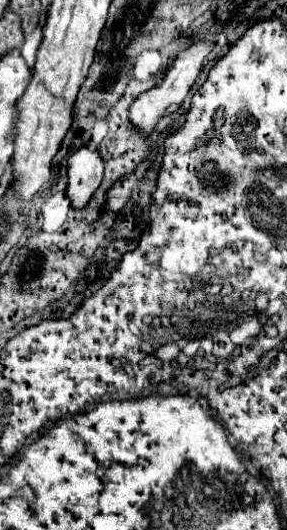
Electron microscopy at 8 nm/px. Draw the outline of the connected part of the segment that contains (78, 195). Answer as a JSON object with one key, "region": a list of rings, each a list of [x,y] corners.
{"region":[[[82,146],[68,158],[68,188],[66,196],[70,198],[70,208],[80,212],[84,210],[94,192],[102,182],[104,164],[98,150]]]}

